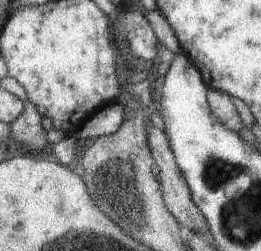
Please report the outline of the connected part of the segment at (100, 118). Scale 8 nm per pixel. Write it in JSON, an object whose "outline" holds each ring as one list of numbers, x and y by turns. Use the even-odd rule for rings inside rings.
{"outline":[[121,100,107,104,97,110,85,123,77,129,76,137,86,139,88,142,101,136,114,134,123,122,124,105]]}

